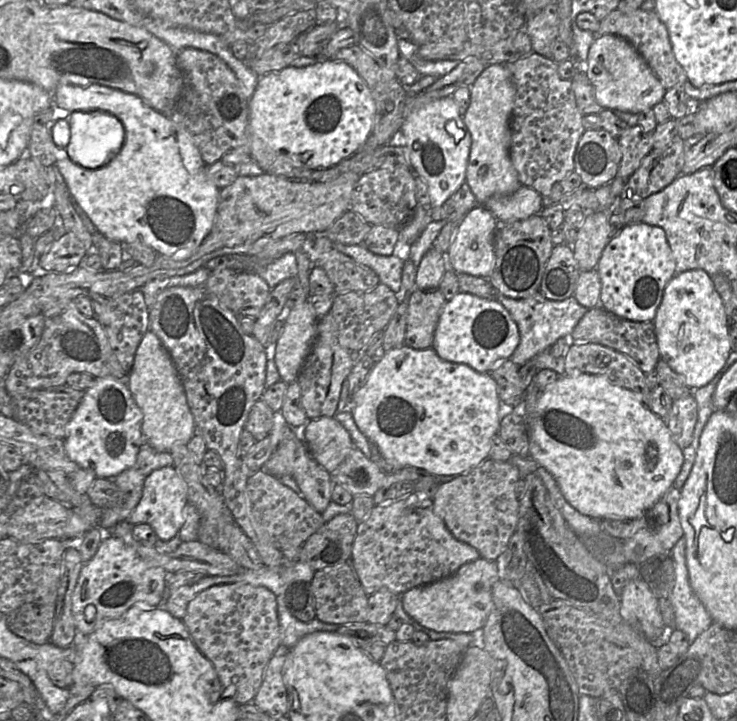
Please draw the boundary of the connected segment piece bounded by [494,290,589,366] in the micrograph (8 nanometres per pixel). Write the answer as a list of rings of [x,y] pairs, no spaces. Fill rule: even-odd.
[[[494,290],[494,295],[518,326],[520,343],[510,357],[518,366],[523,366],[541,352],[549,351],[558,339],[571,334],[579,320],[589,310],[582,306],[573,295],[562,301],[549,300],[540,291],[524,299],[513,299],[497,290]]]

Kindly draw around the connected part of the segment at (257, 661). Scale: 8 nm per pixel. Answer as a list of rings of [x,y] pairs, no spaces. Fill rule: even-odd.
[[[231,583],[231,584],[222,584],[222,585],[214,585],[206,590],[199,593],[187,606],[186,613],[182,619],[182,622],[186,626],[194,644],[199,649],[199,651],[208,658],[213,664],[216,673],[218,675],[219,681],[224,688],[224,696],[232,699],[238,705],[247,704],[248,702],[252,702],[256,693],[258,692],[266,666],[270,661],[272,655],[280,644],[280,627],[278,622],[278,611],[277,611],[277,601],[274,593],[270,591],[268,588],[263,586],[253,586],[251,584],[246,583]]]

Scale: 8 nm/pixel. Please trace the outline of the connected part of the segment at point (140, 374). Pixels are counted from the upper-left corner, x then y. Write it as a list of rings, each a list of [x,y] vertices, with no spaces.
[[[150,330],[137,348],[132,370],[128,374],[128,388],[143,413],[144,443],[159,452],[169,453],[174,446],[187,445],[195,429],[195,419],[176,367],[159,338]]]

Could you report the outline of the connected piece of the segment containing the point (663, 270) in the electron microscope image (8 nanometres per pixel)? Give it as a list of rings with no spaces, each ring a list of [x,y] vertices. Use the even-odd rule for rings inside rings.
[[[642,221],[624,225],[611,237],[596,269],[601,280],[600,306],[618,317],[637,322],[654,320],[664,289],[676,274],[665,231]]]

